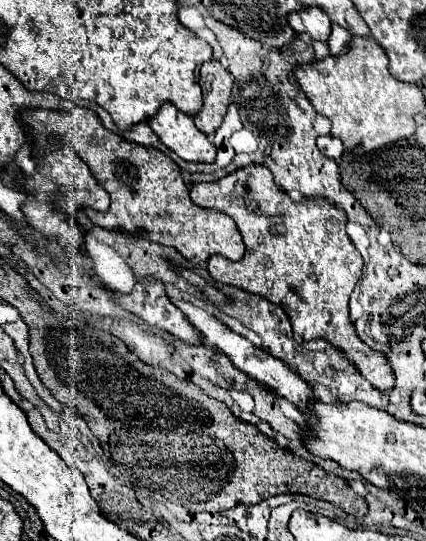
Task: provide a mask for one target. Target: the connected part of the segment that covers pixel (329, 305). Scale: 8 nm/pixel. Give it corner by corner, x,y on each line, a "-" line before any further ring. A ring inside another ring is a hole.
261,164
237,168
217,182
191,186
191,200
201,208
215,208
231,216
237,222
247,248
239,262
221,256
209,258
207,270
215,282
237,286
271,300
289,316
295,342
303,344
313,338
325,338
341,350
355,370
375,388
389,390
393,386
395,376
387,362
369,350
349,322
347,304
361,278
363,258
345,232
347,218
343,216
343,210
323,198
293,200
273,184
269,168
-
249,198
253,198
257,206
247,206

